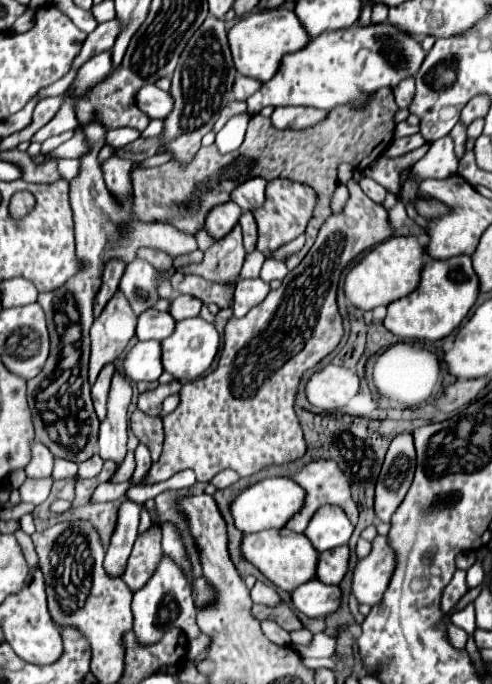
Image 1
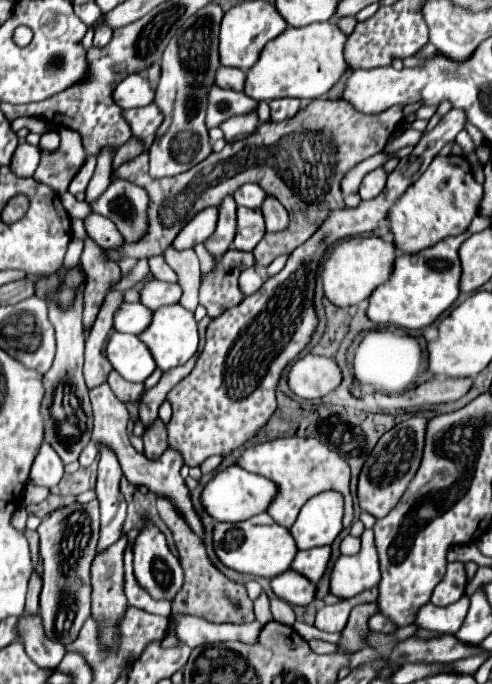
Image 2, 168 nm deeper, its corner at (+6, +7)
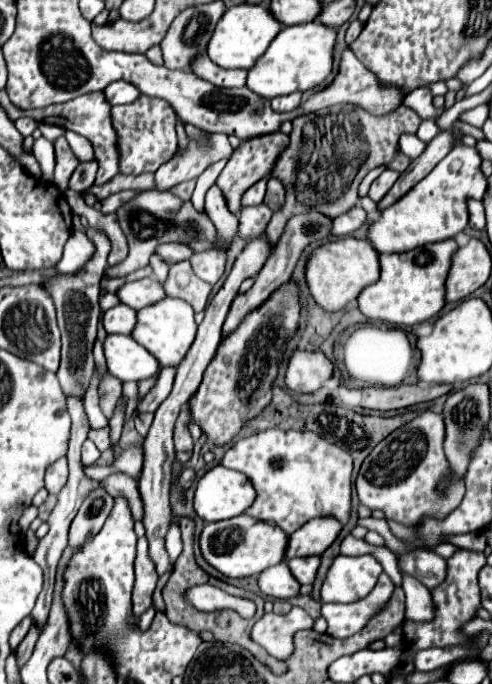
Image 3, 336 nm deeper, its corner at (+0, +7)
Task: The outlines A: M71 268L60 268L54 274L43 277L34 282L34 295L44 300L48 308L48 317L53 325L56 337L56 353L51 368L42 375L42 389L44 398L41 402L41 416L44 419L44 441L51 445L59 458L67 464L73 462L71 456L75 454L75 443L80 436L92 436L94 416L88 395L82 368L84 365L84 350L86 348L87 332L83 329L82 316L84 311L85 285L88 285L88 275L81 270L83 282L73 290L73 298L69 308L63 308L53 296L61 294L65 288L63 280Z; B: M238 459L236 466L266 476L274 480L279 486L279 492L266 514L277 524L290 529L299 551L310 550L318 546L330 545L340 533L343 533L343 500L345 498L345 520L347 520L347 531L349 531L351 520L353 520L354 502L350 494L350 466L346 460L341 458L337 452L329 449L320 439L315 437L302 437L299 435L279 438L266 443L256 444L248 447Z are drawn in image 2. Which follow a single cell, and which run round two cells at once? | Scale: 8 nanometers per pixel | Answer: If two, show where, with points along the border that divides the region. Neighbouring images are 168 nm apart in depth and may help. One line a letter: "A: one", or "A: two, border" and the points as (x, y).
A: one
B: two, border (343, 498), (336, 490), (325, 490), (316, 493), (300, 508), (291, 528)

